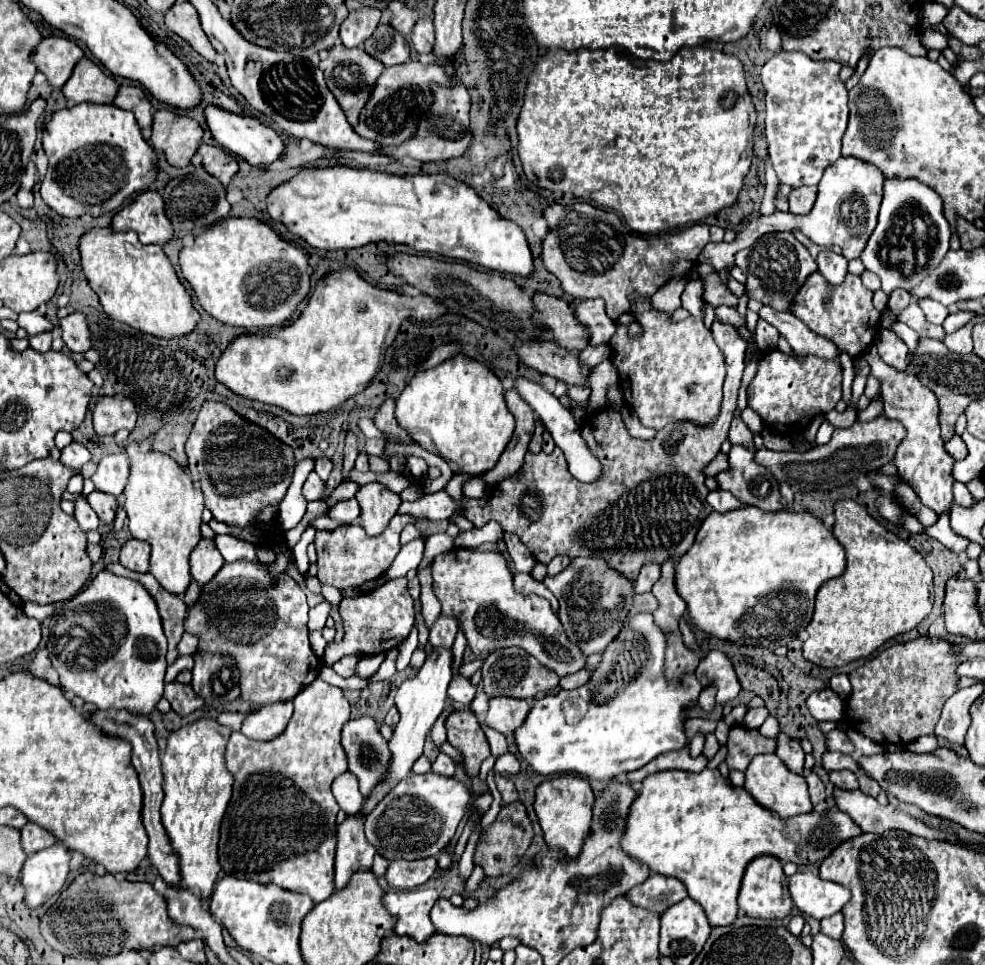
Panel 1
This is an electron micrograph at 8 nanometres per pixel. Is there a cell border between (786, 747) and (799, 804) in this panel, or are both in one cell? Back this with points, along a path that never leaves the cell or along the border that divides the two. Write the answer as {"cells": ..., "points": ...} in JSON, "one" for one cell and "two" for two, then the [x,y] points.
{"cells":"two","points":[[776,753],[791,772],[804,775]]}

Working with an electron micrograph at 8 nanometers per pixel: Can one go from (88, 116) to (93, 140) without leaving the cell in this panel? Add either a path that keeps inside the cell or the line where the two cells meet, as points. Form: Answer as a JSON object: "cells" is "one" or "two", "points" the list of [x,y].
{"cells":"one","points":[[90,127]]}

